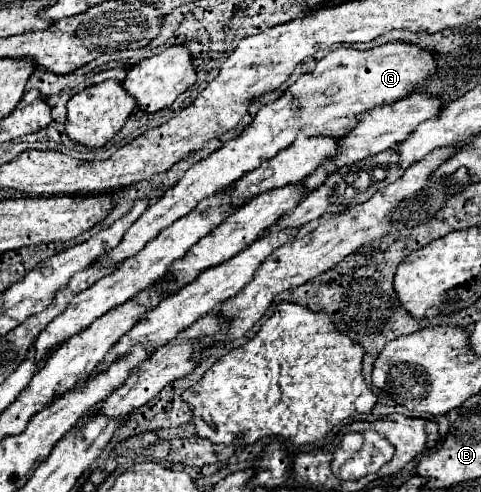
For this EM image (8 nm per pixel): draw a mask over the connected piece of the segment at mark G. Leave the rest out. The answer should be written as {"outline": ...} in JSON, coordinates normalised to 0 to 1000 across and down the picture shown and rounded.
{"outline":[[[802,87],[769,104],[699,100],[661,124],[649,148],[628,152],[578,205],[545,213],[528,246],[503,274],[474,287],[462,303],[437,319],[403,331],[362,384],[349,384],[328,409],[320,409],[295,441],[270,457],[254,490],[200,526],[204,539],[241,543],[266,522],[279,522],[308,490],[316,490],[337,465],[395,433],[420,404],[470,384],[495,368],[507,352],[541,339],[545,327],[565,323],[582,303],[595,303],[628,270],[636,278],[711,278],[740,254],[740,234],[769,226],[786,213],[811,213],[861,181],[869,165],[886,165],[902,144],[902,108],[877,108],[869,91]]]}

